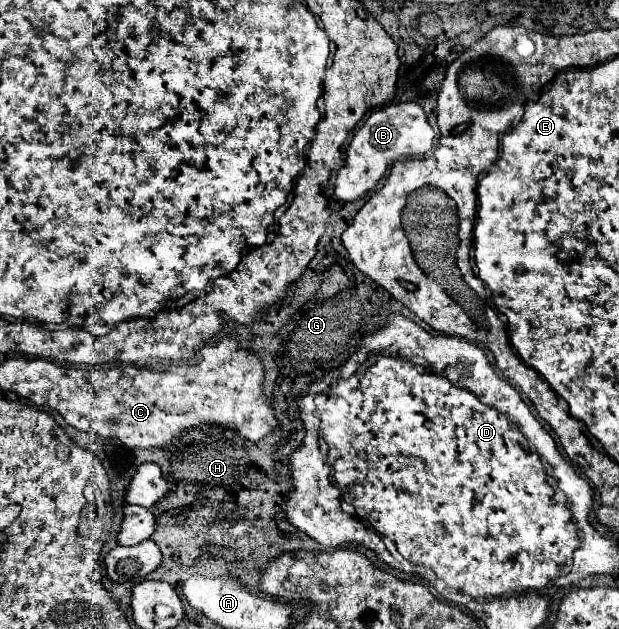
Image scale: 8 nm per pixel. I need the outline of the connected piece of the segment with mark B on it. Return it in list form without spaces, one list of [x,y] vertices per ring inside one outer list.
[[[403,102],[373,110],[365,124],[355,132],[347,148],[347,164],[339,170],[335,182],[335,196],[341,200],[357,200],[369,192],[385,174],[391,160],[403,160],[407,156],[427,154],[433,148],[435,132],[427,122],[425,110],[415,102]]]

